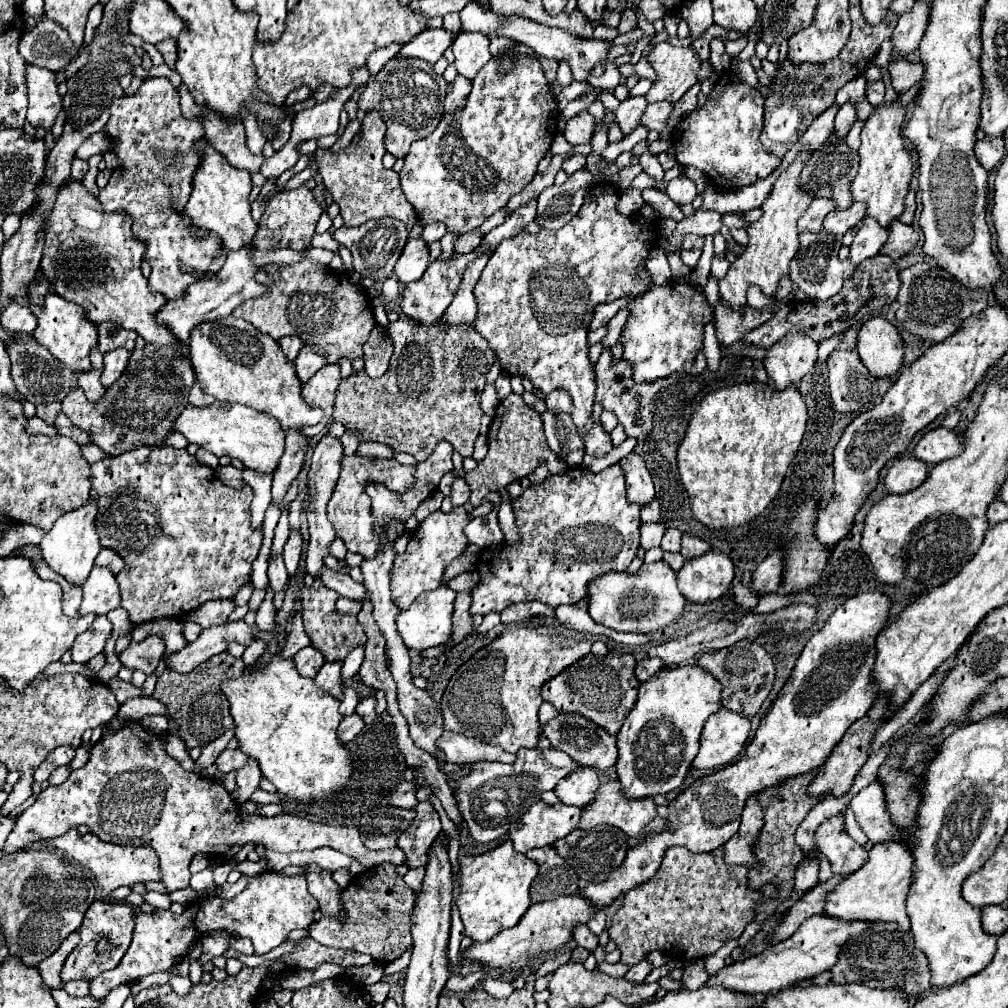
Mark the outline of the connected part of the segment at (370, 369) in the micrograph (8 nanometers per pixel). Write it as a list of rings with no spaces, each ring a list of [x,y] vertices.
[[[376,326],[368,342],[364,344],[364,368],[371,378],[382,376],[388,370],[388,362],[392,356],[392,340],[382,326]]]

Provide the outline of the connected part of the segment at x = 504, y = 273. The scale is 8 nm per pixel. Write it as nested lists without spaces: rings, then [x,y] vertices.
[[[602,180],[596,182],[584,196],[584,204],[564,228],[560,230],[540,230],[538,234],[520,232],[514,238],[502,240],[494,254],[490,256],[480,280],[474,286],[474,296],[478,304],[474,328],[488,340],[494,350],[500,368],[508,374],[518,374],[530,378],[534,388],[552,392],[556,388],[566,388],[572,398],[572,422],[576,424],[582,440],[584,452],[590,456],[604,456],[612,450],[610,434],[600,422],[592,420],[592,402],[596,394],[594,370],[588,362],[588,326],[594,316],[594,308],[602,302],[614,302],[626,296],[638,296],[648,290],[648,282],[640,278],[638,268],[644,266],[650,250],[656,244],[654,220],[644,218],[640,212],[624,216],[616,210],[620,200],[620,190],[616,184]]]

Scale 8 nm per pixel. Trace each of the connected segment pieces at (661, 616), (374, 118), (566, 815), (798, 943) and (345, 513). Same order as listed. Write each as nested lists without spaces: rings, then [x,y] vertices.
[[[666,562],[642,564],[636,574],[610,572],[598,576],[588,584],[588,614],[596,624],[618,632],[652,632],[668,626],[680,618],[684,610],[684,596],[676,586],[676,574]]]
[[[368,112],[360,128],[358,144],[348,144],[340,152],[334,152],[332,148],[316,150],[318,172],[324,178],[324,186],[332,192],[334,202],[340,206],[340,216],[344,218],[346,226],[358,226],[368,220],[378,220],[384,216],[392,216],[408,226],[418,222],[412,204],[406,200],[400,188],[398,174],[393,169],[382,166],[382,156],[386,154],[384,134],[386,124],[382,116],[378,112]]]
[[[534,802],[530,810],[516,820],[510,830],[508,838],[514,844],[516,852],[528,852],[532,848],[550,846],[556,840],[568,836],[580,822],[580,808],[566,806],[556,802],[548,806],[544,802]]]
[[[812,916],[808,920],[804,920],[802,928],[798,928],[796,934],[792,934],[788,940],[778,942],[768,946],[762,954],[758,956],[750,956],[742,962],[734,962],[726,968],[722,968],[716,976],[710,976],[708,984],[718,984],[730,990],[738,990],[738,992],[746,992],[746,994],[756,994],[754,990],[762,990],[758,994],[770,994],[782,988],[788,988],[800,980],[808,980],[824,970],[830,970],[836,960],[838,960],[838,952],[842,948],[842,944],[868,930],[868,922],[844,922],[840,918],[830,918],[830,916]]]
[[[356,454],[348,456],[342,460],[342,470],[340,478],[336,482],[336,488],[332,492],[332,498],[328,502],[328,520],[332,522],[336,534],[344,540],[346,548],[350,552],[362,554],[364,558],[372,558],[378,552],[378,540],[372,532],[372,512],[370,512],[370,498],[364,492],[364,486],[368,480],[374,480],[378,484],[384,484],[388,490],[404,494],[412,488],[414,484],[414,466],[402,466],[396,460],[386,460],[386,458],[360,458]]]

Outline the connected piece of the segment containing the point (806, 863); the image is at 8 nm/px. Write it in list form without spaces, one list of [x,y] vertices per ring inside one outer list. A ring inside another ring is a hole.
[[[816,854],[814,860],[802,860],[800,866],[796,868],[796,884],[794,884],[794,892],[796,896],[804,896],[804,892],[808,892],[808,888],[812,888],[812,884],[818,884],[818,860],[820,854]]]

